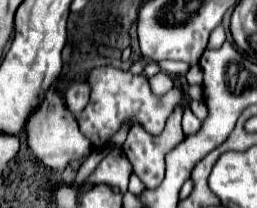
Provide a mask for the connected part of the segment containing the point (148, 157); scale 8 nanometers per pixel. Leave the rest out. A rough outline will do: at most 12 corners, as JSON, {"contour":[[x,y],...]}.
{"contour":[[175,106],[159,136],[133,124],[125,146],[133,172],[149,190],[165,176],[165,152],[185,138],[183,106]]}

